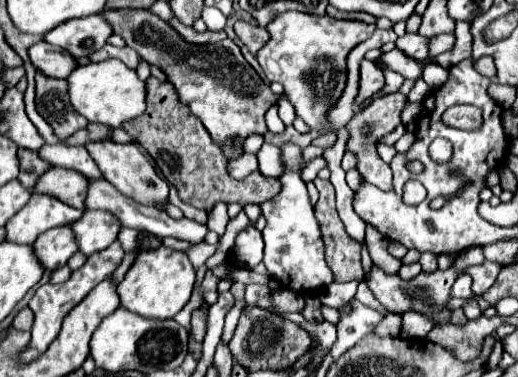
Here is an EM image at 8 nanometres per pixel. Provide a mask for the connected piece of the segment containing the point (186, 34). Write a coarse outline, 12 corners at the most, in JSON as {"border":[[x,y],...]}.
{"border":[[175,18],[171,26],[190,44],[212,44],[227,38],[224,30],[195,32]]}

